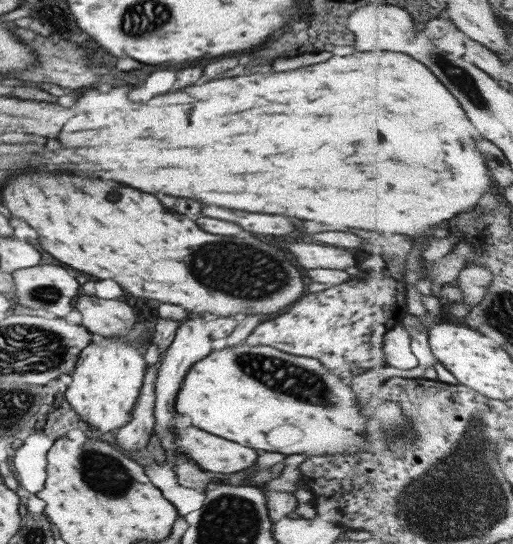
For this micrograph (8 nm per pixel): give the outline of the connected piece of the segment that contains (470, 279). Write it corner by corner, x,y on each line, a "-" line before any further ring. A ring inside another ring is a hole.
479,263
470,264
462,271
461,276
454,283
464,292
463,302
472,306
481,304
489,294
490,286
494,283
496,274
489,266

